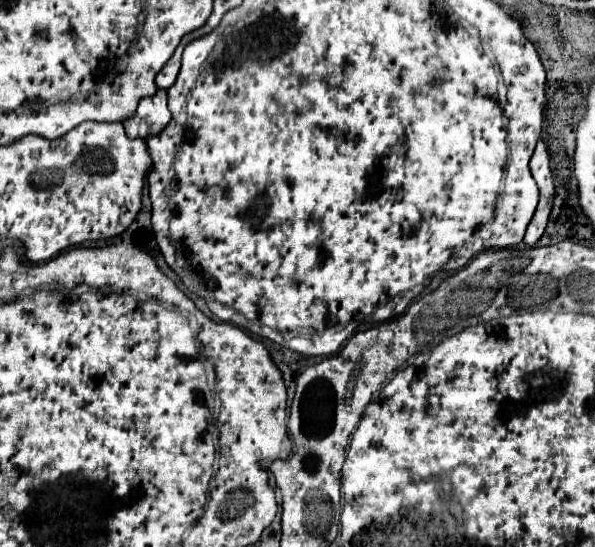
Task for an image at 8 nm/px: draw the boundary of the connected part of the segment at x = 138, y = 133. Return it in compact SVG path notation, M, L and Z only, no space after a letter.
M157 90L155 96L141 98L137 112L131 118L123 120L125 132L129 138L147 138L149 134L159 134L171 120L167 108L167 92Z

